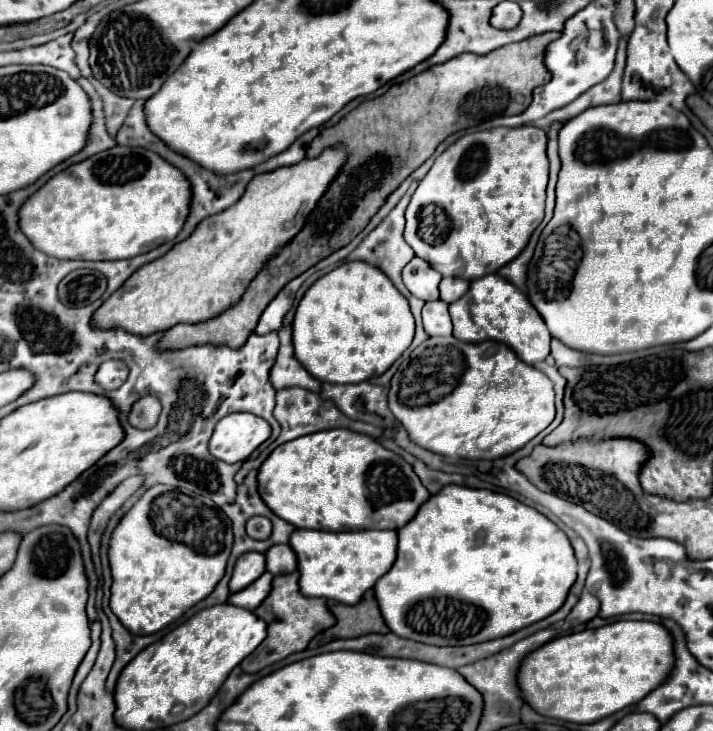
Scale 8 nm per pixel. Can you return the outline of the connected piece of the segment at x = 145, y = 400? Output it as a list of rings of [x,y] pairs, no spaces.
[[[142,397],[140,401],[136,401],[136,405],[132,407],[130,415],[128,415],[128,423],[138,427],[138,429],[150,429],[156,425],[160,415],[160,401],[156,397]]]

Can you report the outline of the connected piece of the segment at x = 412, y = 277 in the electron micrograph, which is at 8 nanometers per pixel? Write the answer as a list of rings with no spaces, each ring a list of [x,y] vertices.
[[[414,257],[402,271],[404,277],[404,285],[406,289],[422,299],[422,301],[434,301],[438,299],[438,283],[442,279],[442,275],[432,269],[424,259]]]

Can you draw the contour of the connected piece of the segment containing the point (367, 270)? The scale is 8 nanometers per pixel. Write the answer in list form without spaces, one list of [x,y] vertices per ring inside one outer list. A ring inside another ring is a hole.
[[[346,261],[304,293],[294,315],[296,359],[324,383],[362,383],[382,375],[414,339],[408,301],[374,265]]]

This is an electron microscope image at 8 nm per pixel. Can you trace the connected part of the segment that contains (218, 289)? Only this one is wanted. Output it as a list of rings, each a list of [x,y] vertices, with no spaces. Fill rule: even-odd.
[[[334,145],[324,149],[318,157],[306,157],[292,167],[280,167],[276,171],[256,175],[248,183],[246,193],[236,205],[232,205],[224,213],[204,219],[186,241],[174,245],[164,257],[150,261],[136,273],[132,273],[132,277],[102,303],[102,307],[94,315],[94,323],[104,329],[122,327],[134,335],[152,335],[178,323],[200,323],[218,317],[234,303],[238,303],[238,299],[244,295],[246,287],[266,265],[266,261],[276,257],[276,253],[304,227],[308,213],[312,213],[312,207],[316,207],[328,185],[336,179],[336,173],[344,167],[346,159],[346,147]]]

